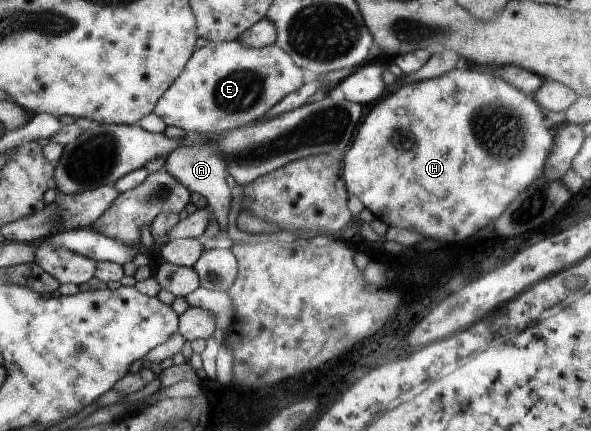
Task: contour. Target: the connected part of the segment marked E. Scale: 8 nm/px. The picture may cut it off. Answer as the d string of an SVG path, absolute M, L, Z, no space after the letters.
M237 40L218 43L209 41L195 50L183 72L159 98L152 112L159 116L166 126L175 125L185 133L218 135L261 118L273 104L297 90L304 84L300 69L290 56L275 44L249 48Z

